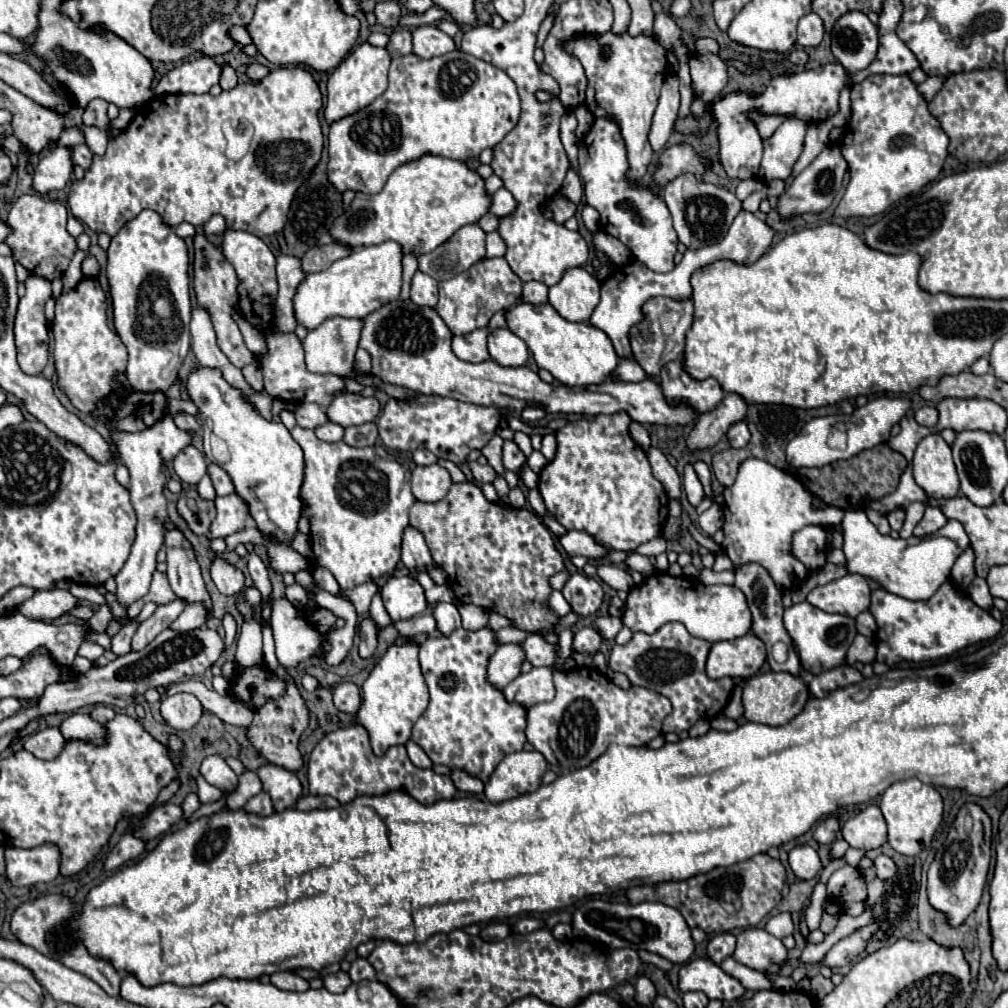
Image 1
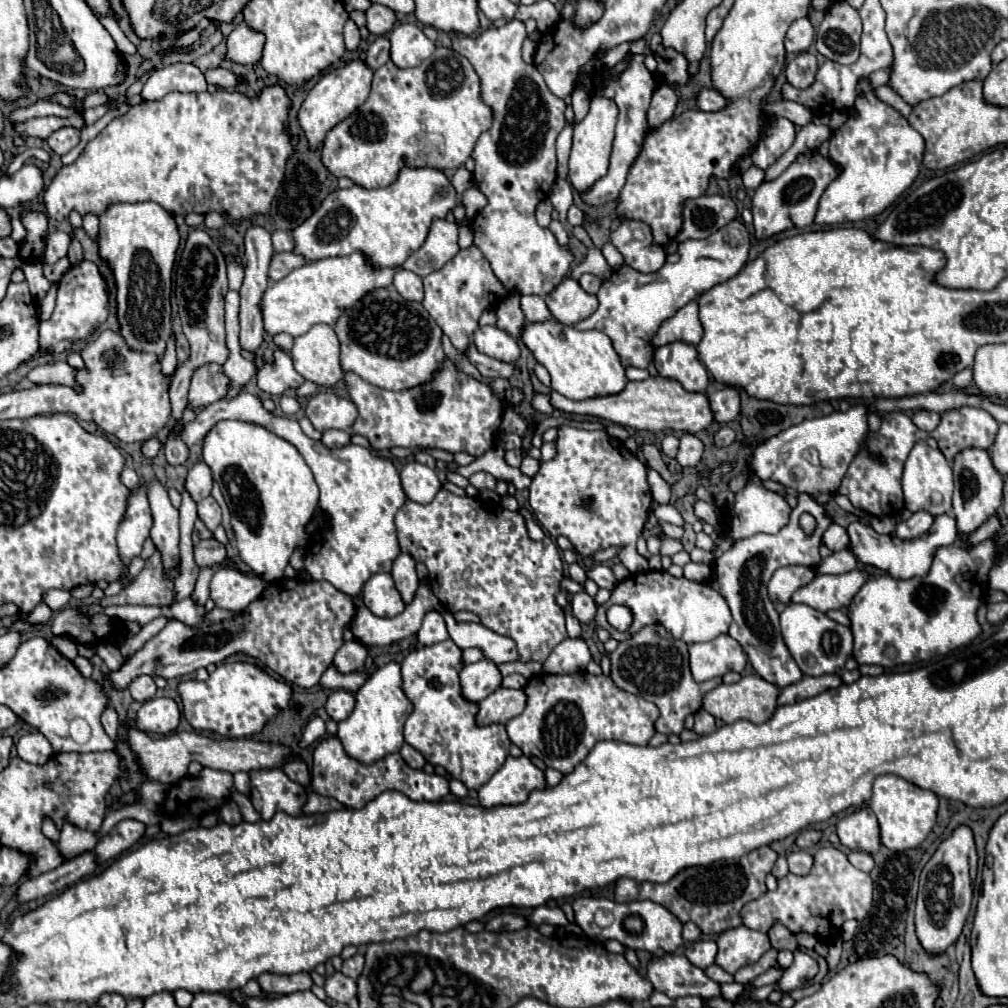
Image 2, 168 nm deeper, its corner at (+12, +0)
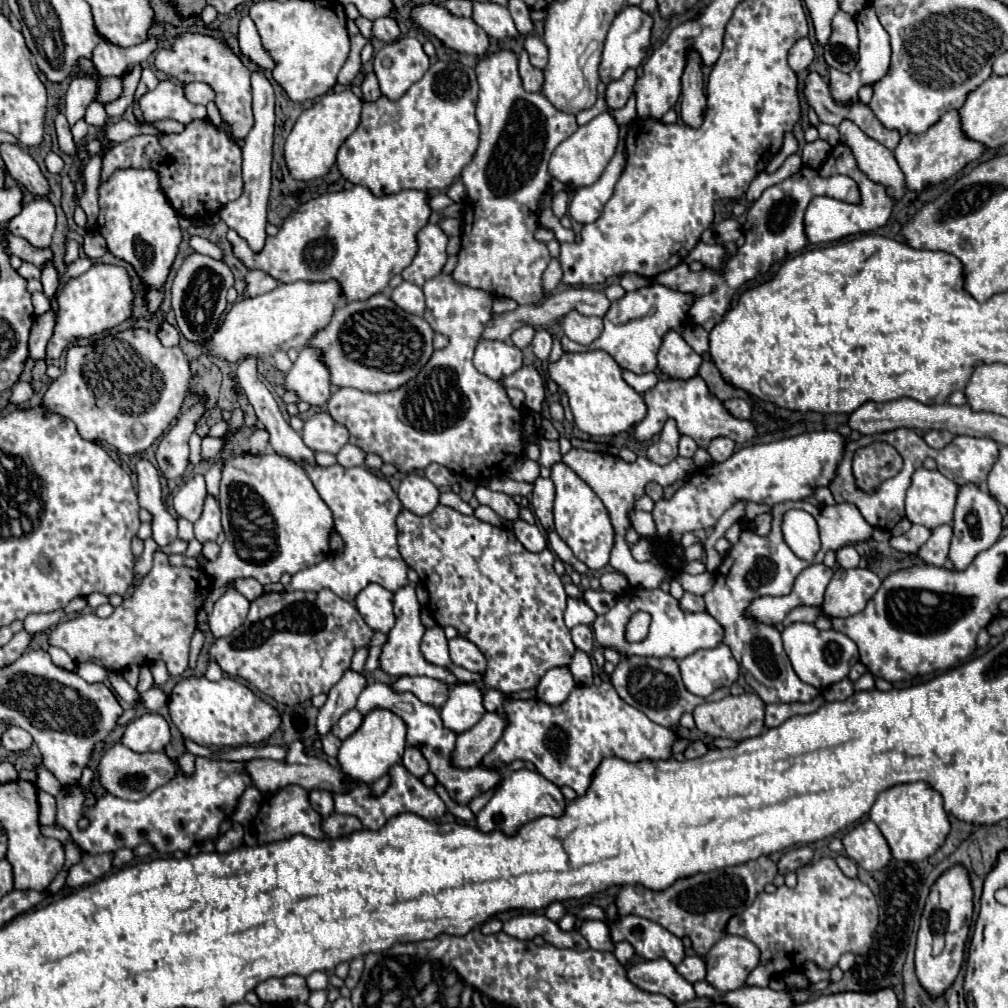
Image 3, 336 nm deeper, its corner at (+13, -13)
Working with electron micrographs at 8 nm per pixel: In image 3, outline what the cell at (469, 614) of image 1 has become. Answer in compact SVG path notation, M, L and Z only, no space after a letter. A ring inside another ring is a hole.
M456 636L456 638L448 640L448 646L450 646L450 658L456 666L462 666L462 668L466 668L470 672L478 672L478 674L482 674L486 670L484 654L470 640Z

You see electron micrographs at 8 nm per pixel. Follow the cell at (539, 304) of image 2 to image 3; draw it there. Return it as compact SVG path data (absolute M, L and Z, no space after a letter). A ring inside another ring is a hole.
M538 328L536 336L532 340L532 348L534 348L534 354L540 360L548 360L550 350L552 350L552 336L550 336L550 332L546 332L544 328Z

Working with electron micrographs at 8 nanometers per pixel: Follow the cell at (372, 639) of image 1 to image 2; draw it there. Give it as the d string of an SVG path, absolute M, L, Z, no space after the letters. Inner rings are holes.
M353 639L353 641L347 641L337 651L333 663L341 673L353 673L355 669L359 669L365 663L365 657L367 657L367 647L361 641Z

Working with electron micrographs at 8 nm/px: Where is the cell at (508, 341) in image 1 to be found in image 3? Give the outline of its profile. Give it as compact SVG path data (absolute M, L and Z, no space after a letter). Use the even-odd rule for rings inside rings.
M480 340L474 354L474 366L478 372L492 380L502 380L518 368L522 368L522 352L510 342Z

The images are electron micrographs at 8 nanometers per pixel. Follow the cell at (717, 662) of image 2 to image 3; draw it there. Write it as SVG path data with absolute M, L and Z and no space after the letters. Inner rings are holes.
M720 644L712 650L698 650L678 662L684 686L696 696L710 696L722 686L736 682L740 668L730 648Z

